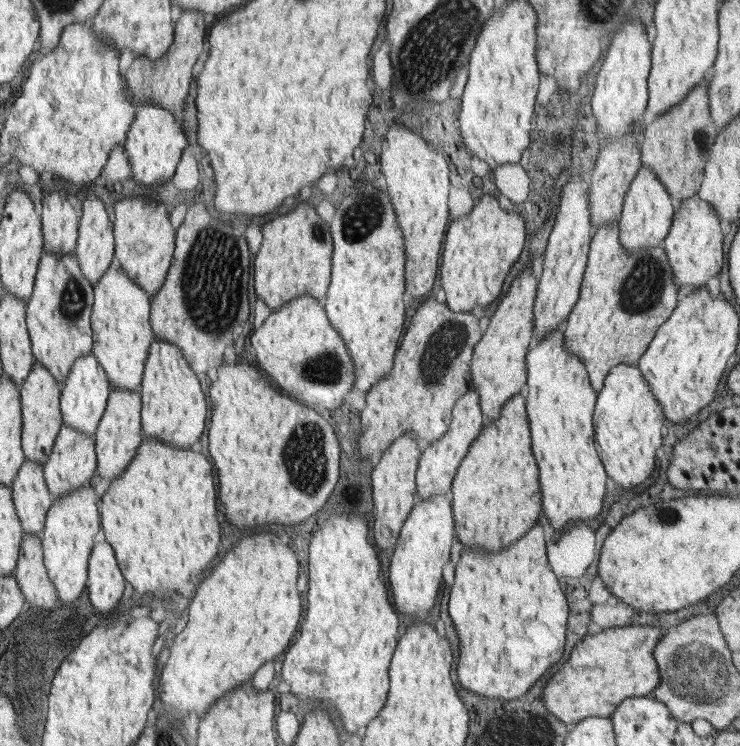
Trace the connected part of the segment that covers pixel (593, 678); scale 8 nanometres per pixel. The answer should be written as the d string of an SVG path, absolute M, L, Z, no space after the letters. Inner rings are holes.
M633 624L587 634L544 687L545 707L557 719L570 724L588 717L610 717L626 698L650 696L661 683L653 652L662 637L660 627Z

